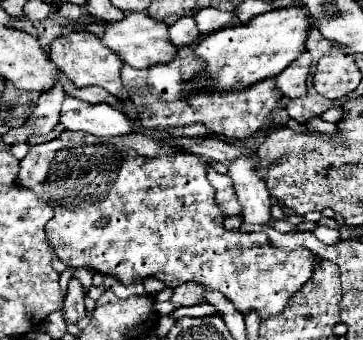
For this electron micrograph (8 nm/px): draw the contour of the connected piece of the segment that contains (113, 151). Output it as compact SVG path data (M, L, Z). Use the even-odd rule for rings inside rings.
M66 130L60 138L30 148L28 156L20 162L18 182L52 204L54 218L46 224L46 236L64 264L116 276L122 284L134 284L154 276L168 288L176 288L192 280L204 288L220 290L242 314L256 310L260 318L276 316L312 278L320 258L306 248L292 252L274 248L264 232L228 232L222 226L224 216L220 216L216 208L214 188L206 178L206 166L208 162L204 158L186 154L170 144L164 146L154 142L146 134L136 132L120 138L96 138ZM100 216L108 216L104 228L96 226Z

